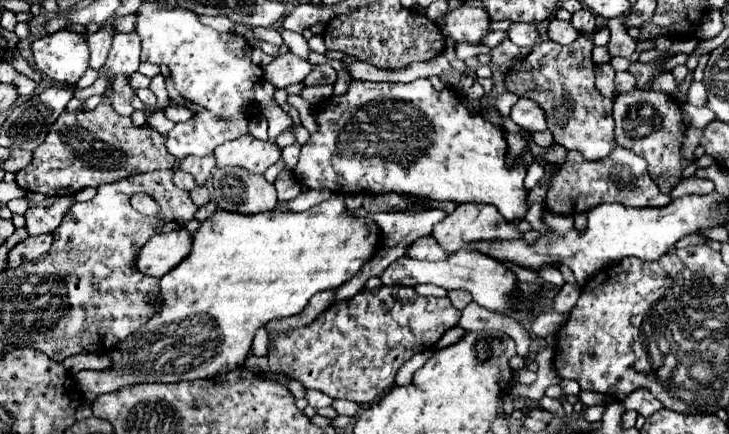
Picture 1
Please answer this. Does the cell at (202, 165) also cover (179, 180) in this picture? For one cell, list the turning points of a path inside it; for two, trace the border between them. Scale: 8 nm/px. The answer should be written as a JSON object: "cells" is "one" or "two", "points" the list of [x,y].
{"cells":"two","points":[[177,169],[183,170],[184,172],[189,172],[201,185]]}

